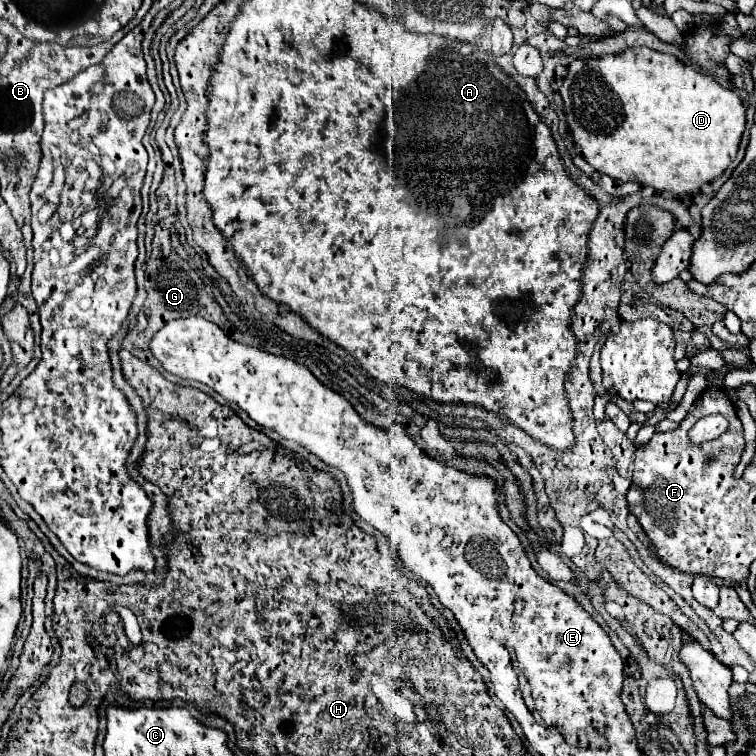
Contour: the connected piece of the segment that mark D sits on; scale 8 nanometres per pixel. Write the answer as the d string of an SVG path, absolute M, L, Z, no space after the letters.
M628 48L616 56L574 60L568 66L560 96L572 138L590 166L616 180L638 182L672 194L692 194L720 178L736 158L746 122L746 108L734 90L688 68L672 54L648 48Z

